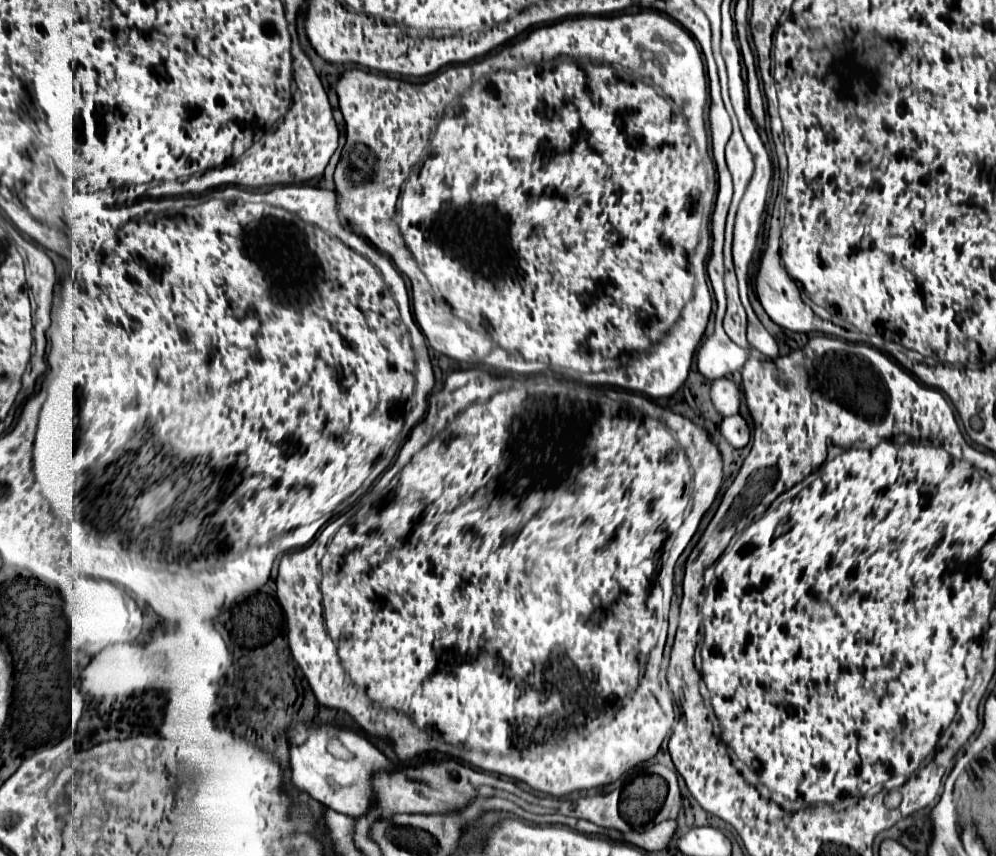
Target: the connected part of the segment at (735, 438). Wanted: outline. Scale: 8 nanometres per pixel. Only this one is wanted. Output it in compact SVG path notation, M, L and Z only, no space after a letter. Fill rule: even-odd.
M731 415L731 417L725 417L723 423L721 423L721 433L723 437L735 447L735 449L741 449L749 443L749 425L747 421L741 417L741 415Z

